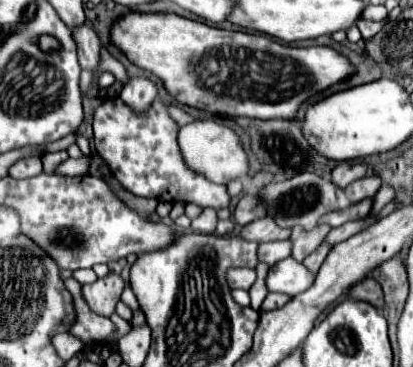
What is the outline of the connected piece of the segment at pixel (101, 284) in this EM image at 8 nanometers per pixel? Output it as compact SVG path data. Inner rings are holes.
M108 273L104 279L96 279L90 285L82 285L82 297L86 299L88 307L104 317L114 313L116 301L120 299L124 289L124 281L116 273Z

